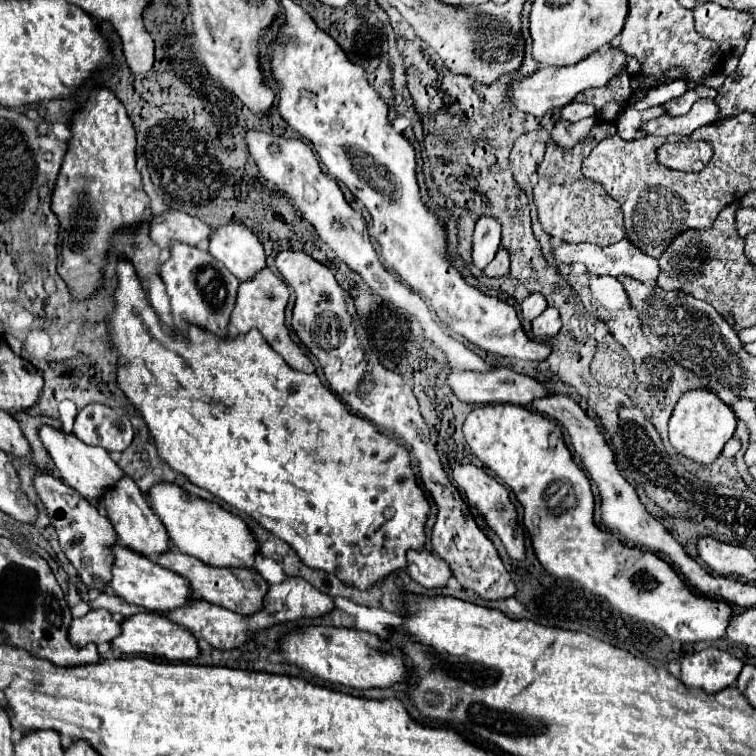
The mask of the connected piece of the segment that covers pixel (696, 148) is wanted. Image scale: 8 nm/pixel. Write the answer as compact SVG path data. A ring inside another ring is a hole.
M706 141L696 143L664 143L656 151L656 161L668 169L702 171L712 157L712 147Z

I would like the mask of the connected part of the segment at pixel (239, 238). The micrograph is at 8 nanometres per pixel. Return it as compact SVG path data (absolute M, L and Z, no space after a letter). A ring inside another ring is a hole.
M230 221L224 227L214 229L208 251L222 261L238 281L250 281L266 267L264 247L258 237L238 221Z

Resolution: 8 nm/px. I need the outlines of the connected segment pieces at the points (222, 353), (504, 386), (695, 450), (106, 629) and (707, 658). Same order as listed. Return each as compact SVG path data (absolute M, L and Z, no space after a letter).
M120 259L118 261L118 287L114 293L116 307L112 313L112 321L108 323L112 331L112 341L120 351L120 369L118 369L118 387L124 391L128 401L142 413L150 433L156 439L156 447L160 457L178 473L186 475L194 485L210 491L218 499L226 501L228 505L236 507L240 513L250 515L256 519L264 529L274 533L276 537L282 537L302 559L302 563L310 565L312 569L322 569L326 573L336 575L344 585L356 587L356 589L370 589L378 581L386 579L388 575L400 571L406 567L406 551L408 549L424 549L426 545L426 519L430 513L428 499L424 491L416 483L414 467L410 453L404 445L400 445L396 439L384 435L378 431L374 423L370 423L364 417L352 415L346 405L328 389L322 385L316 373L304 375L300 371L294 371L286 365L286 361L264 341L264 337L252 329L250 333L236 337L236 339L218 339L212 333L206 333L198 327L190 327L188 339L182 333L176 333L174 337L166 335L160 327L160 321L152 309L152 305L146 301L146 293L140 285L140 279L132 267L130 261Z
M494 367L490 371L484 373L476 373L476 371L454 371L448 377L448 385L452 387L452 391L456 393L456 397L464 403L518 403L518 405L532 405L534 399L542 399L548 397L550 391L544 389L542 383L538 383L536 379L528 377L528 375L520 375L514 373L512 369L506 367Z
M692 389L686 395L682 395L670 417L672 447L680 455L704 465L710 465L720 455L722 447L734 435L734 431L736 431L734 411L726 403L722 403L720 397L710 389Z
M90 609L80 619L72 621L70 627L70 641L74 645L86 643L112 643L114 637L122 633L122 627L112 619L112 613L106 609Z
M708 647L682 659L682 683L686 687L700 687L706 693L722 691L736 683L742 661L722 649Z

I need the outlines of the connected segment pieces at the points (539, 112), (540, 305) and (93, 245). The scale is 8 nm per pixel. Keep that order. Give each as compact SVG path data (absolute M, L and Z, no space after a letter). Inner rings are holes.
M602 47L602 49L594 51L592 55L588 55L586 59L578 61L576 65L568 65L568 67L540 65L540 69L532 77L510 85L508 95L512 99L514 109L524 111L524 113L532 113L536 117L542 117L550 109L562 109L562 105L572 103L574 97L584 89L604 87L612 77L620 75L626 67L628 67L628 55L620 47L616 47L616 49Z
M530 293L530 295L522 301L522 315L524 315L524 319L532 321L532 319L538 317L546 307L548 307L548 303L546 303L546 297L544 297L542 293Z
M98 87L70 125L72 139L52 193L52 211L60 221L58 275L66 281L74 301L98 291L104 277L104 259L110 239L120 229L138 229L148 207L136 169L136 133L118 97Z

